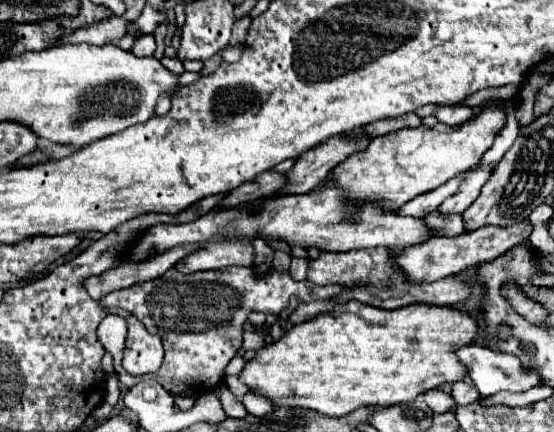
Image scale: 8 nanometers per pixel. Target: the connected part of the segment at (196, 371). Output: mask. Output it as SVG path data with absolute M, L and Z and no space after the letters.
M222 267L218 271L202 271L202 273L192 273L192 275L182 275L176 269L168 269L158 279L152 279L146 283L136 283L128 289L118 289L118 291L112 291L106 297L102 297L102 305L108 305L108 307L116 305L116 307L130 311L150 333L158 333L164 343L164 363L156 373L152 373L148 377L132 377L130 375L128 377L130 383L126 385L126 369L120 367L120 361L116 361L116 355L114 355L114 363L118 367L116 375L118 375L122 387L130 387L130 389L136 383L140 383L142 379L154 379L172 395L198 397L204 393L212 393L224 381L226 365L232 361L236 351L242 347L242 331L244 331L244 325L252 311L258 311L264 315L278 315L282 309L286 309L290 297L298 297L300 301L308 303L308 301L316 301L316 299L332 299L340 291L342 291L342 287L338 287L338 285L318 287L310 281L298 283L288 273L276 273L276 271L266 273L262 279L254 279L252 267Z

